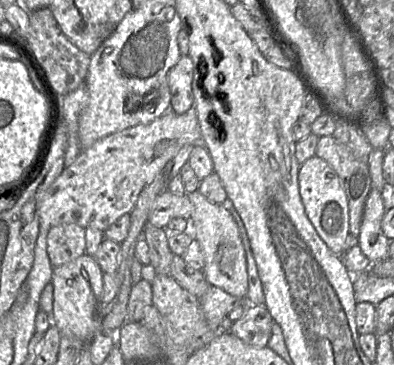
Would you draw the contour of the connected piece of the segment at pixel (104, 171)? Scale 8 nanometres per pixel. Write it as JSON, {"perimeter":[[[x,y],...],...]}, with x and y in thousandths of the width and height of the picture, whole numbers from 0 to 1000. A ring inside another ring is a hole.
{"perimeter":[[[495,282],[462,315],[429,301],[376,340],[353,340],[249,384],[234,403],[211,411],[178,455],[165,458],[112,532],[99,575],[102,608],[129,622],[195,614],[211,625],[269,633],[307,592],[330,586],[368,510],[378,507],[396,479],[411,471],[419,449],[475,395],[518,403]]]}

